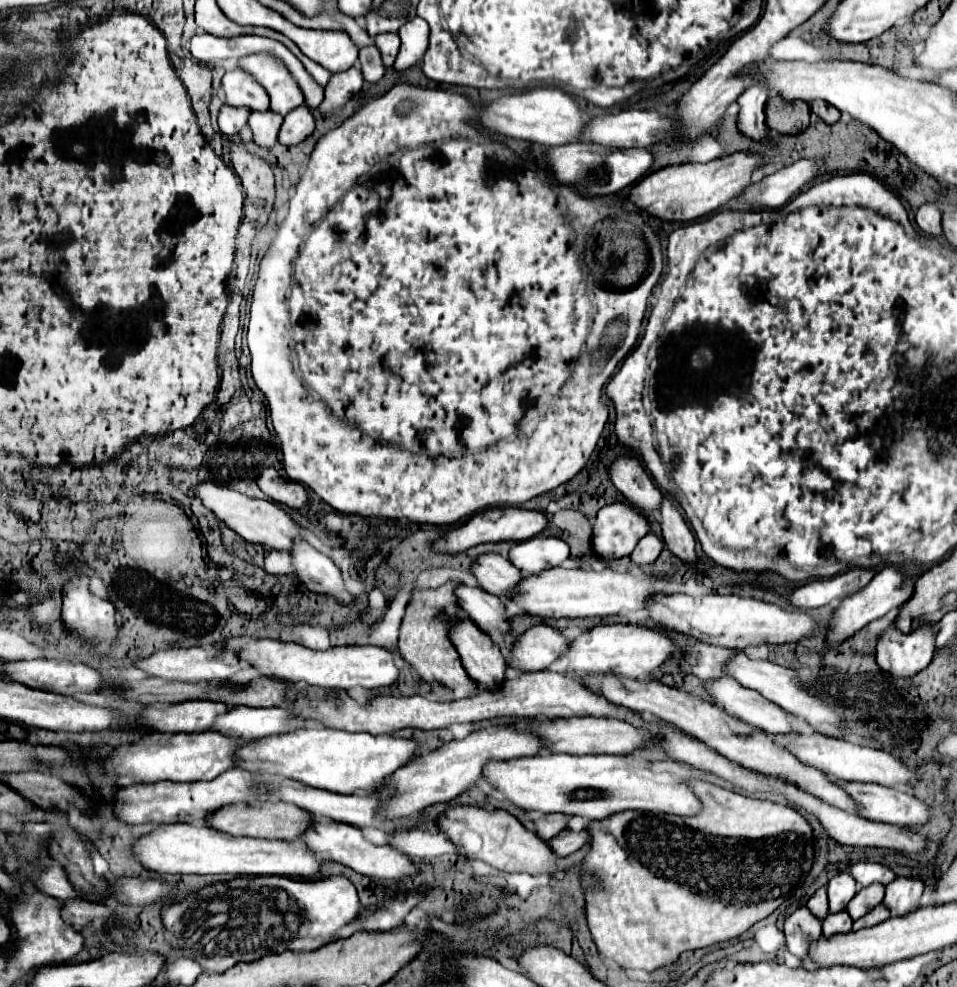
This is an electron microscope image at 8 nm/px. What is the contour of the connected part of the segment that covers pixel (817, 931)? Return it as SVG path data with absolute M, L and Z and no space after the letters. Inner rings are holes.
M799 907L789 917L785 917L785 937L787 949L803 959L807 955L809 941L821 937L821 921L807 907Z

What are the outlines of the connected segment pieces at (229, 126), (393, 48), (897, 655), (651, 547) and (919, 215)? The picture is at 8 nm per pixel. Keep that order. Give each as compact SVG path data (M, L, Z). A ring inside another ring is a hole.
M223 105L219 109L219 129L225 133L225 135L235 135L239 133L239 129L247 123L247 117L249 117L249 109L247 107L231 107L231 105Z
M381 33L379 37L375 37L375 45L381 51L381 59L385 67L391 67L397 51L399 51L399 35L397 33Z
M893 625L887 627L877 645L877 665L893 677L913 677L925 669L935 653L935 633L931 627L901 633Z
M649 533L637 543L637 547L633 549L629 557L635 565L651 565L659 557L661 551L663 551L663 541L657 535Z
M935 203L921 205L919 211L915 213L915 221L919 229L925 231L927 235L933 235L933 237L941 235L941 211Z

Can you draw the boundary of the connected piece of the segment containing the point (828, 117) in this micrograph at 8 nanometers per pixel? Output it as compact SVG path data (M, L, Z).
M813 101L813 103L811 103L811 111L817 113L817 115L819 115L825 123L829 123L829 125L837 123L837 121L839 121L839 115L841 115L833 105L827 105L827 103L823 103L823 101Z

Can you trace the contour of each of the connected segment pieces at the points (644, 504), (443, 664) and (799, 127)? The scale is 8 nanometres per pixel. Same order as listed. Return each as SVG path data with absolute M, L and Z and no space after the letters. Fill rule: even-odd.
M619 457L611 465L611 481L625 499L645 515L657 515L663 503L663 493L653 479L643 471L635 457Z
M457 579L447 581L445 585L437 589L427 589L427 591L413 591L411 601L407 605L405 617L401 621L399 629L399 653L401 657L417 671L421 681L425 683L441 683L443 687L451 689L457 699L463 699L467 695L473 695L477 691L477 683L467 677L467 671L461 665L461 657L455 651L453 643L449 641L449 623L447 619L457 619L459 617L459 605L455 601L453 589L459 585Z
M777 95L765 105L765 123L783 135L797 135L809 127L809 105L803 101L781 101Z

